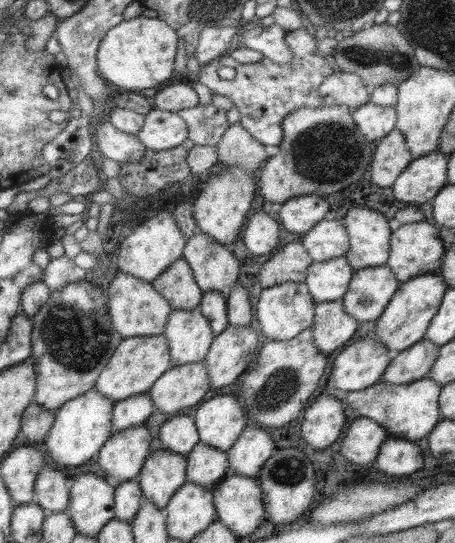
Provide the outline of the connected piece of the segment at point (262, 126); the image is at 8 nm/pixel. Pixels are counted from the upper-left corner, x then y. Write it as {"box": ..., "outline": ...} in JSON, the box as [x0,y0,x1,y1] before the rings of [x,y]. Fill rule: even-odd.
{"box":[196,26,333,146],"outline":[[[307,26],[287,31],[284,36],[289,47],[291,60],[285,66],[275,65],[270,58],[262,57],[255,64],[239,64],[229,55],[213,59],[211,63],[201,66],[196,79],[207,86],[212,94],[226,96],[239,114],[238,123],[257,141],[264,146],[277,146],[282,139],[281,119],[293,110],[301,107],[317,108],[322,104],[318,93],[319,85],[326,76],[333,74],[331,66],[324,56],[317,51],[316,39]],[[221,67],[233,68],[235,76],[224,80],[217,76]]]}

